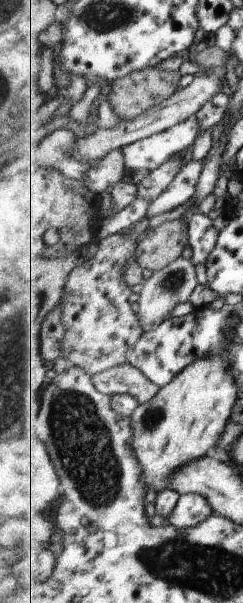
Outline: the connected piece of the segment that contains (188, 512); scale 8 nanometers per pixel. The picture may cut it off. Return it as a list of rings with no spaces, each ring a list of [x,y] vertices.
[[[185,494],[180,497],[176,509],[172,511],[169,523],[179,529],[194,527],[214,513],[210,501],[203,495]]]

